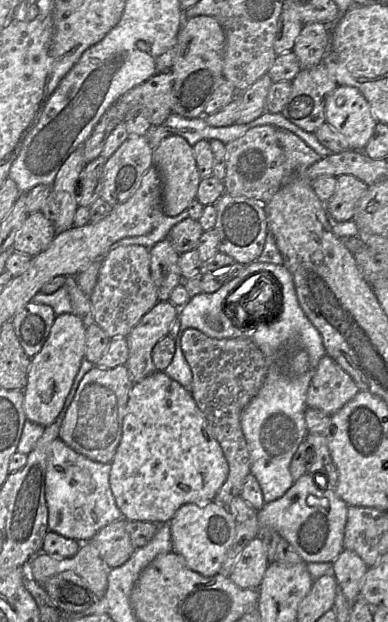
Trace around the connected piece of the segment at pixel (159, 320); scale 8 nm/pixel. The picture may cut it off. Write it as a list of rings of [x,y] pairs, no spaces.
[[[170,300],[158,301],[126,336],[129,356],[125,366],[130,371],[134,383],[157,371],[152,350],[155,344],[168,335],[179,309]]]

